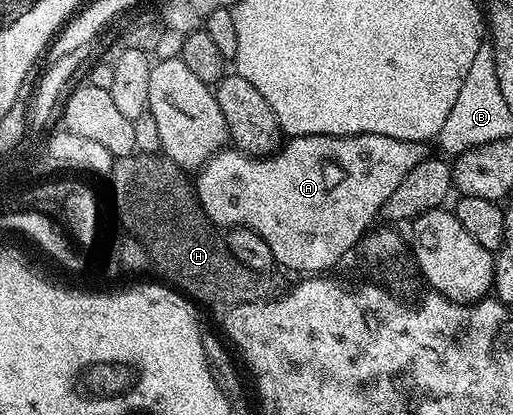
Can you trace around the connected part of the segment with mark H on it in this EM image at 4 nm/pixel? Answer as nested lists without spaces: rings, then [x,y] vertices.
[[[134,152],[117,160],[119,164],[113,181],[116,182],[117,197],[125,222],[129,222],[129,227],[141,234],[143,244],[151,252],[154,264],[161,266],[157,274],[168,285],[180,290],[186,298],[202,307],[205,305],[228,308],[239,304],[264,302],[272,295],[269,293],[273,290],[273,282],[267,278],[269,276],[242,264],[229,250],[226,239],[217,235],[220,234],[218,227],[214,226],[213,221],[203,212],[196,189],[190,185],[190,175],[179,164],[165,157],[164,153]]]

